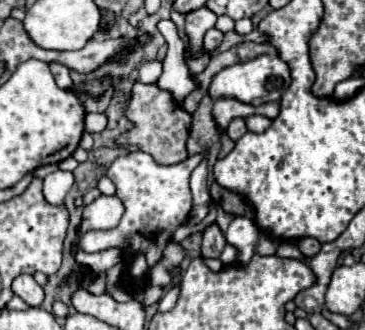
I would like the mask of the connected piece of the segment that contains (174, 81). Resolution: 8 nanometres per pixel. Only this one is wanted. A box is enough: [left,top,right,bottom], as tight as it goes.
[157,20,195,102]

